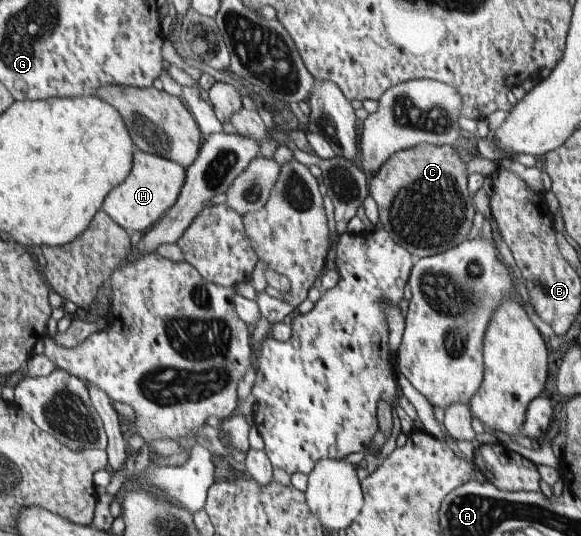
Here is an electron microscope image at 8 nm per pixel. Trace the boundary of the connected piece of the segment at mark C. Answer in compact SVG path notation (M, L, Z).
M420 144L416 148L392 154L386 163L370 175L369 180L370 196L376 200L380 211L378 228L386 230L398 245L416 258L444 253L468 240L477 209L474 209L468 192L466 158L456 147L431 144Z

